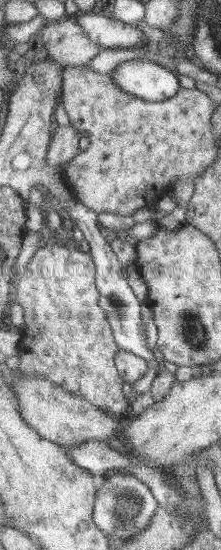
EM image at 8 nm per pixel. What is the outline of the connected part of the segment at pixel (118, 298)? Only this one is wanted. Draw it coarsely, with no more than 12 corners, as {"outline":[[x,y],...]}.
{"outline":[[63,199],[90,245],[99,304],[120,348],[161,372],[123,263],[101,234],[98,212]]}

